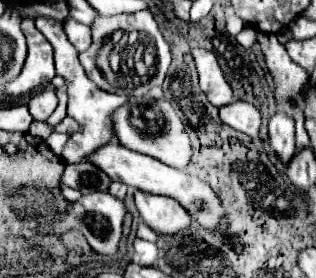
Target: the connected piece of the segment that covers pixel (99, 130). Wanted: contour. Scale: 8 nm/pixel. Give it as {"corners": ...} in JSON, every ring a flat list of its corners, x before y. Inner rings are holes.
{"corners":[[36,18,36,28,48,38,48,42,54,48,56,72,66,78,66,86,68,86,68,116,72,116,80,124,80,129,70,136,68,144,65,145,62,151,62,158,68,164,76,164,76,162,84,160,86,156,90,156,92,152,96,152,98,148,102,148,102,146,116,140,114,130,112,130,112,114,128,102,128,96,108,94,108,92,100,90,94,82,88,80,88,76,84,74,84,70,78,62,78,50,70,44,62,22,56,22,52,18]]}

